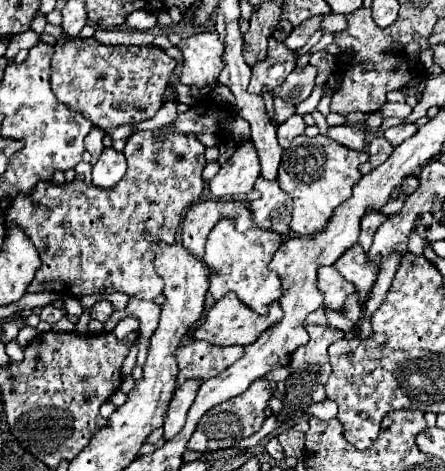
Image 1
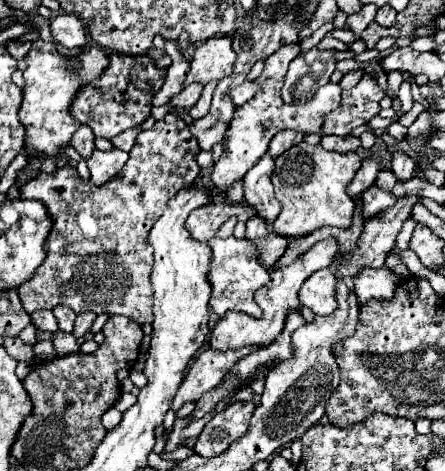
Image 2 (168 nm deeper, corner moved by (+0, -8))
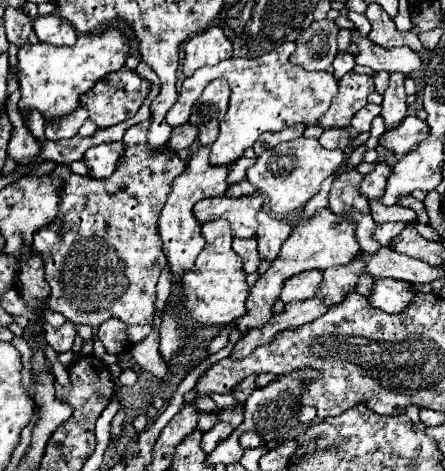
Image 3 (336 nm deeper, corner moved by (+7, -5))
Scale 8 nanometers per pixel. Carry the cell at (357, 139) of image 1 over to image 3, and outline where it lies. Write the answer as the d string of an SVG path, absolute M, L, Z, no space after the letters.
M326 129L318 141L326 149L342 149L344 151L350 145L350 133L348 133L348 129Z

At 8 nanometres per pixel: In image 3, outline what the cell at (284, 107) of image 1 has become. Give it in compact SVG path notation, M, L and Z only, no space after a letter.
M284 43L270 53L254 59L232 57L220 61L220 65L214 67L200 67L192 77L184 81L186 89L182 83L182 91L176 103L165 116L166 122L171 127L187 123L192 103L196 101L202 87L212 79L222 77L230 85L230 100L228 113L219 125L218 138L211 145L210 161L214 165L224 165L242 157L244 149L252 147L266 131L282 131L284 127L292 127L294 123L318 123L318 119L328 111L332 97L338 93L338 81L328 71L306 71L300 69L300 65L292 65L288 59L294 49L296 43Z

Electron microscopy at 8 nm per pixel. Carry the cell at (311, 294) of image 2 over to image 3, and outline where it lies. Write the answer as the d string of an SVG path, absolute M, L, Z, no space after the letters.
M304 271L304 273L298 273L294 277L290 277L284 287L282 287L282 301L284 303L290 303L290 301L304 301L304 299L312 299L320 287L320 281L322 281L322 271Z

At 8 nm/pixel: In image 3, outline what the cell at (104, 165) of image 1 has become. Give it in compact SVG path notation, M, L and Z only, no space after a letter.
M112 141L90 147L84 155L84 161L94 177L110 177L116 171L122 155L124 155L124 143Z

